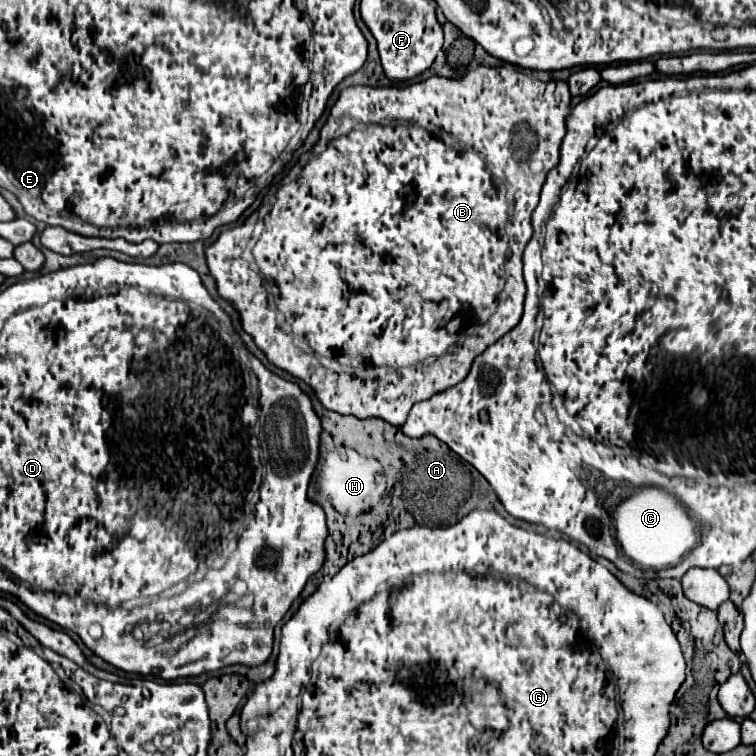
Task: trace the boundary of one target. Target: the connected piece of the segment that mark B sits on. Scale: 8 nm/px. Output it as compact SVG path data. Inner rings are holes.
M477 67L461 79L429 77L427 81L413 83L407 87L359 85L343 89L337 103L331 107L331 115L320 132L322 144L329 143L327 149L319 147L320 151L315 152L313 148L305 156L305 159L311 160L313 153L313 161L309 161L307 165L295 164L283 177L283 181L271 187L260 207L245 221L245 225L223 231L219 239L205 251L207 265L217 281L219 295L223 299L229 299L239 309L243 329L255 339L255 345L267 355L267 359L279 369L285 369L287 373L311 385L319 401L327 409L337 411L341 415L355 415L361 419L381 417L383 421L401 427L413 403L423 401L425 397L431 397L459 383L469 373L471 361L487 345L495 343L503 333L507 333L511 327L519 323L526 294L522 255L527 241L531 239L531 213L537 207L539 191L545 183L547 171L559 163L559 145L565 135L565 115L569 115L569 101L571 93L567 81L543 83L511 67ZM258 221L265 223L265 229L263 228L259 241L253 241L253 230ZM247 245L251 251L253 249L250 260L243 256L243 253L247 252ZM298 335L305 335L305 341L311 347L311 351L305 351L296 343ZM313 351L323 357L333 357L343 365L351 365L353 373L339 373L327 369Z

